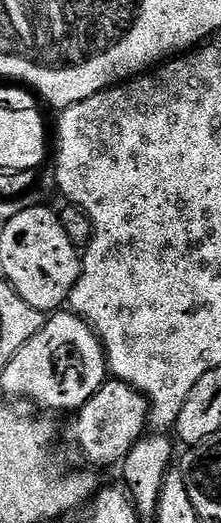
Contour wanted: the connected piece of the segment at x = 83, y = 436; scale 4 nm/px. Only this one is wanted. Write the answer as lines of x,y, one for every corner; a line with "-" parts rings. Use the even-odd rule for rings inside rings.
117,379
107,380
106,384
77,410
74,430
70,437
78,448
78,453
94,465
114,465
125,461
128,451
147,432
150,419
150,402
128,383

